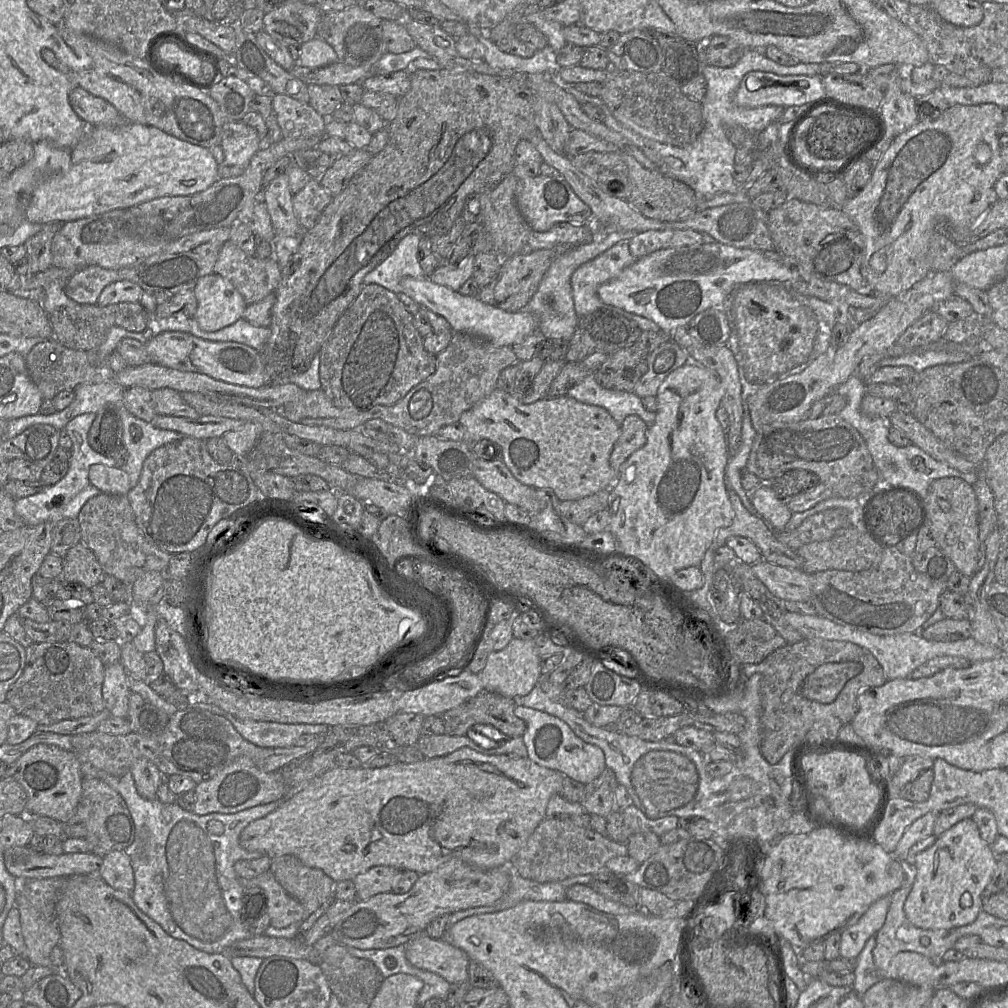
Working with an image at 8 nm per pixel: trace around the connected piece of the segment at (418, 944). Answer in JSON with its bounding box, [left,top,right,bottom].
[406,933,470,984]

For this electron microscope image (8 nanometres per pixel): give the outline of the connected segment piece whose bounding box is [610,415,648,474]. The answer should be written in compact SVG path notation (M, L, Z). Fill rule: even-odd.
M629 415L620 424L620 429L621 434L610 456L610 465L616 474L627 458L645 445L648 425L639 416Z

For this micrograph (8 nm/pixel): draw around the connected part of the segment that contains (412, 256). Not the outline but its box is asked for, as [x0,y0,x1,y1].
[363,235,426,294]

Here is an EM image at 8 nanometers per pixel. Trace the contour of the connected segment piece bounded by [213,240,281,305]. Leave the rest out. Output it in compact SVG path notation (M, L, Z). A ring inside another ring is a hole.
M228 240L219 251L213 273L229 280L249 305L276 291L281 280L280 269L274 256L259 259L247 255Z

